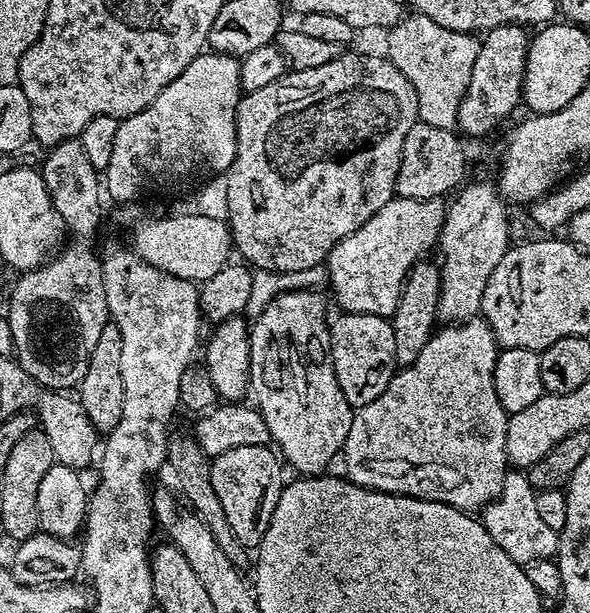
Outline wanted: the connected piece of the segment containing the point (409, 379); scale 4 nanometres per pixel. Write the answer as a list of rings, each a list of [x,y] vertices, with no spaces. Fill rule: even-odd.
[[[471,318],[461,322],[451,323],[441,332],[435,331],[431,335],[429,342],[420,350],[420,358],[416,362],[405,365],[401,370],[395,371],[390,385],[376,398],[376,402],[368,402],[368,406],[357,409],[352,418],[352,430],[348,430],[346,444],[340,453],[341,463],[346,463],[345,479],[351,480],[356,486],[361,488],[371,488],[377,492],[387,492],[397,496],[415,496],[421,500],[431,500],[447,504],[453,508],[460,508],[463,512],[470,514],[475,510],[481,510],[498,497],[500,490],[504,486],[504,478],[508,471],[508,461],[506,459],[506,439],[508,438],[508,413],[498,398],[496,398],[496,388],[494,386],[494,367],[498,361],[500,345],[495,340],[492,330],[485,319]]]

